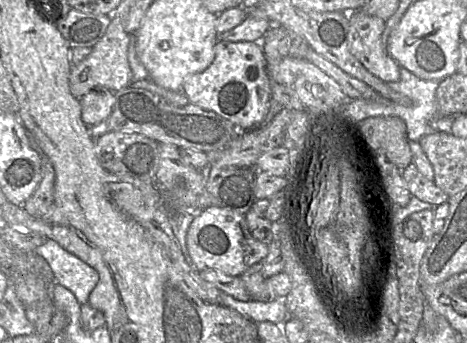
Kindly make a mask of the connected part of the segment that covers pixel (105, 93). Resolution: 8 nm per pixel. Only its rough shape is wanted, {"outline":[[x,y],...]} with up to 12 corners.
{"outline":[[94,89],[79,99],[88,127],[105,120],[115,93]]}

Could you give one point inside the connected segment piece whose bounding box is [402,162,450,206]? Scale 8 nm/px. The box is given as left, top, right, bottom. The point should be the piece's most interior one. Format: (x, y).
(426, 190)

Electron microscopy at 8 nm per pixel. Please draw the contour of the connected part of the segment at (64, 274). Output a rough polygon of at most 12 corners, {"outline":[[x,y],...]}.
{"outline":[[50,238],[35,251],[54,282],[80,304],[99,281],[94,268]]}

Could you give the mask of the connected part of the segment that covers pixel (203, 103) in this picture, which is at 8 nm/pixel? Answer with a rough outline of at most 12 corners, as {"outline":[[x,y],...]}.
{"outline":[[217,41],[186,76],[190,103],[240,131],[264,124],[271,99],[261,43]]}

